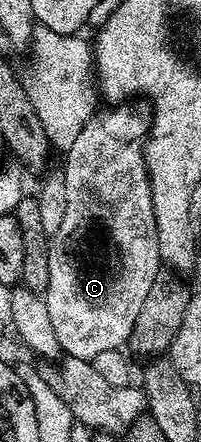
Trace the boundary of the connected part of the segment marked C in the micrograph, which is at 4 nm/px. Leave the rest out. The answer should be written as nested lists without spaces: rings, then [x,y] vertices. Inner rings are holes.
[[[132,99],[126,103],[115,103],[110,107],[103,108],[100,108],[95,116],[87,120],[85,127],[81,127],[81,135],[77,135],[73,147],[69,147],[65,151],[67,162],[61,166],[61,172],[65,179],[65,220],[62,221],[61,227],[57,227],[55,233],[50,234],[47,247],[49,287],[45,294],[45,300],[48,305],[50,322],[53,323],[54,334],[57,335],[62,352],[66,356],[86,361],[91,361],[97,355],[101,355],[101,351],[123,349],[130,342],[133,323],[137,323],[137,314],[141,312],[141,307],[145,304],[145,295],[149,295],[149,287],[153,287],[153,283],[161,276],[161,262],[157,247],[157,223],[153,215],[153,195],[143,154],[143,142],[146,141],[147,133],[151,130],[150,104],[143,99]]]

